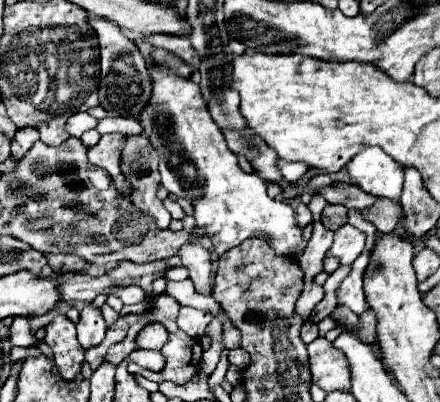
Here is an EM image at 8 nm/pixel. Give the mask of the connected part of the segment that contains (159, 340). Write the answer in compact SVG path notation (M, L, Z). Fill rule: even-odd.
M155 322L153 324L148 324L147 328L141 330L141 334L137 336L137 342L141 348L149 348L149 350L161 350L163 344L167 342L169 334L165 330L165 326Z

